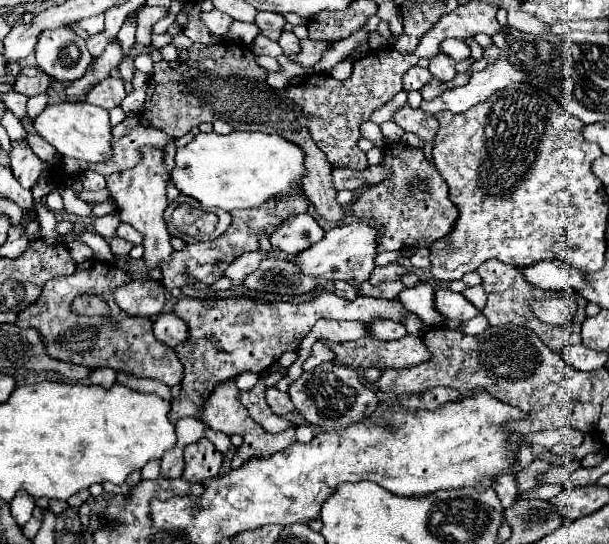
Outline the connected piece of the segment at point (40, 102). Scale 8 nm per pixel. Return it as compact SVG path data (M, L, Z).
M42 93L34 97L29 97L27 101L27 113L29 119L36 118L49 104L49 95Z

